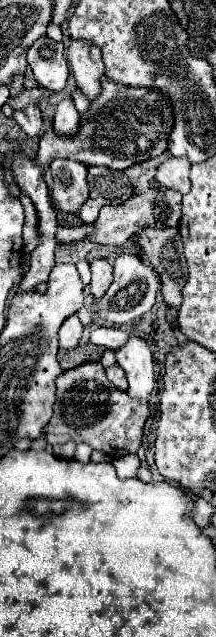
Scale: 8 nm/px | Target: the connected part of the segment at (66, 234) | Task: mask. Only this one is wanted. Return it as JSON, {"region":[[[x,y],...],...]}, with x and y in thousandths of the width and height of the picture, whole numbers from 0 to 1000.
{"region":[[[380,353],[380,363],[370,363],[370,356],[269,356],[269,363],[259,363],[259,381],[361,378],[361,375],[398,372],[398,366],[407,366],[407,353]]]}

